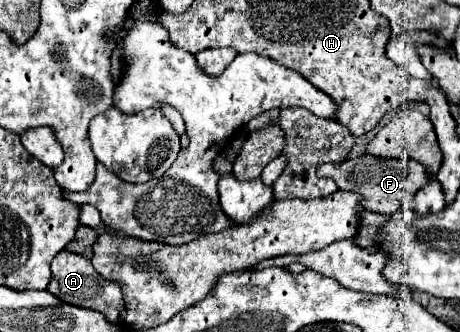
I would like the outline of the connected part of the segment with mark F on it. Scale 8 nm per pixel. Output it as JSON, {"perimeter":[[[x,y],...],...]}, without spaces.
{"perimeter":[[[364,154],[356,160],[346,160],[344,164],[322,164],[320,176],[330,176],[336,180],[340,190],[356,192],[360,194],[362,208],[378,214],[394,214],[400,208],[410,208],[412,206],[412,196],[422,190],[426,184],[432,182],[432,176],[426,172],[426,168],[416,162],[408,160],[408,156],[402,158],[378,158],[372,154]]]}

